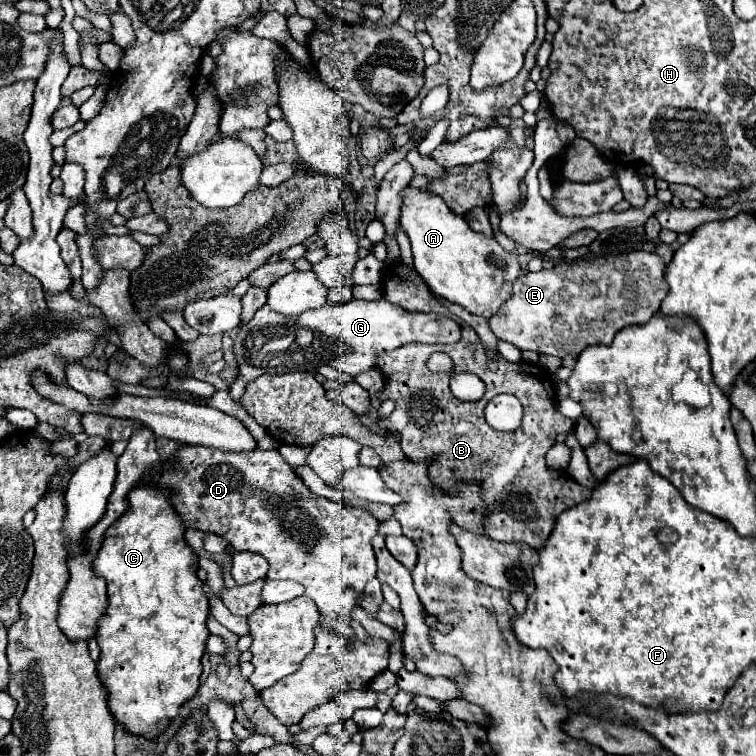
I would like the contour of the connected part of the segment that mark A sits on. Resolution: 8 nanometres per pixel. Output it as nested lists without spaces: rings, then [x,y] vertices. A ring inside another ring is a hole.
[[[407,187],[401,193],[401,227],[411,241],[415,271],[439,297],[461,305],[473,315],[489,319],[511,295],[511,283],[519,277],[521,265],[493,237],[475,233],[467,221],[445,205],[445,201],[427,193],[427,189]]]

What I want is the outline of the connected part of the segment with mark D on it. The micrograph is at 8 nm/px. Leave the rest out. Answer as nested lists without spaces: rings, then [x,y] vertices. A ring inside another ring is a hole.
[[[183,445],[173,453],[171,461],[171,467],[163,463],[157,485],[171,493],[171,505],[181,517],[185,529],[215,533],[237,551],[263,555],[269,563],[267,579],[291,579],[303,583],[307,597],[311,597],[319,607],[323,629],[335,631],[347,643],[355,639],[351,629],[351,611],[357,605],[357,597],[363,593],[365,583],[375,577],[375,553],[371,539],[377,533],[377,519],[371,513],[311,493],[275,449],[227,453],[221,449],[207,449],[205,445]]]

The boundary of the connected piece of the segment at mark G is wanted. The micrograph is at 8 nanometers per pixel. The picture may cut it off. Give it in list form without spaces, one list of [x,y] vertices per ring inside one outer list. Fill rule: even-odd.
[[[385,297],[379,301],[353,299],[345,305],[323,305],[315,311],[307,311],[297,317],[281,317],[279,313],[263,305],[255,317],[241,325],[235,337],[235,359],[239,365],[239,377],[231,385],[231,399],[241,401],[245,385],[263,375],[281,375],[293,371],[315,371],[321,365],[333,365],[337,371],[355,377],[361,371],[375,367],[381,353],[393,351],[407,343],[457,343],[461,327],[437,313],[405,311],[399,305],[389,303]]]

